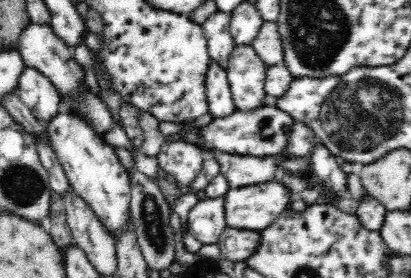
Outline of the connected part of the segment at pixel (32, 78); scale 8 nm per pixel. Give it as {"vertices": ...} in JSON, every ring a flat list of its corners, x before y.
{"vertices":[[26,67,19,77,17,94,42,123,49,123,63,109,55,86,36,69]]}

